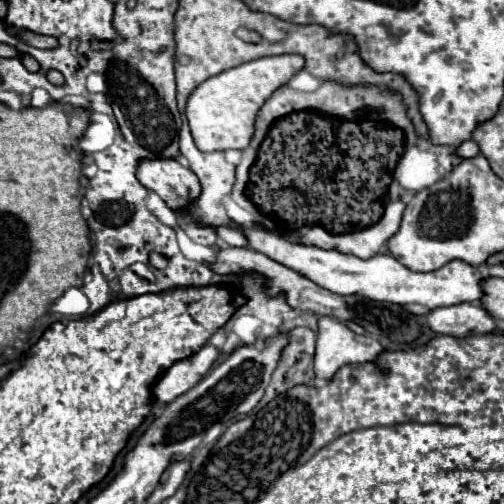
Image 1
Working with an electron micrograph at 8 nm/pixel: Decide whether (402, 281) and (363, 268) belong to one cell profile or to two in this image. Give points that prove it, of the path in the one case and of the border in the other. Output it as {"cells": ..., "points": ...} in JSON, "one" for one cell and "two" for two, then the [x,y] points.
{"cells":"one","points":[[383,274]]}

